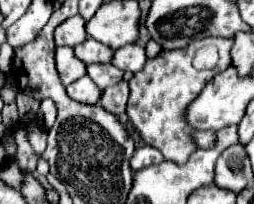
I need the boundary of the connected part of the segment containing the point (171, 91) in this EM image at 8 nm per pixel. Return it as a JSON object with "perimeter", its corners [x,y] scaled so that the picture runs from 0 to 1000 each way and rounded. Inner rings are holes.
{"perimeter":[[[886,186],[760,196],[720,245],[634,255],[618,284],[579,294],[563,343],[531,353],[524,382],[508,392],[516,471],[508,471],[508,510],[500,510],[500,569],[508,569],[516,608],[531,618],[531,637],[547,647],[555,686],[571,706],[618,725],[650,765],[650,784],[728,804],[744,755],[760,735],[776,735],[768,696],[752,686],[760,627],[728,598],[728,539],[736,539],[744,500],[760,500],[760,480],[776,480],[776,461],[807,431],[823,382],[839,382],[846,363],[862,363],[870,343],[886,343],[909,314],[909,275],[902,275],[909,225],[917,225],[917,196],[902,196],[902,186],[894,196]],[[815,216],[846,216],[862,235],[862,304],[831,343],[768,343],[752,324],[760,265],[776,235],[815,225]]]}

